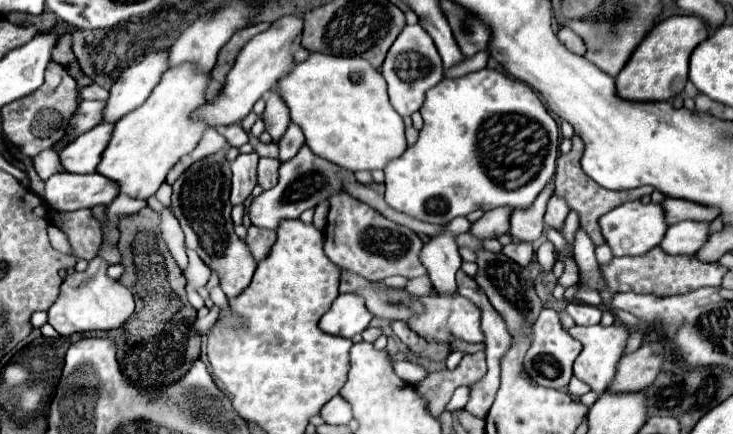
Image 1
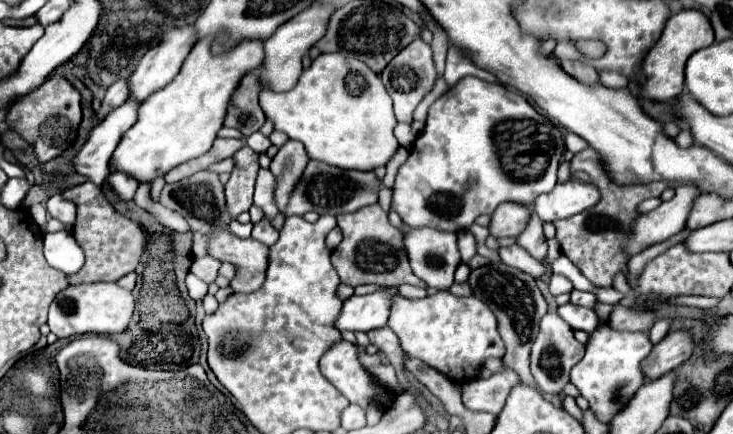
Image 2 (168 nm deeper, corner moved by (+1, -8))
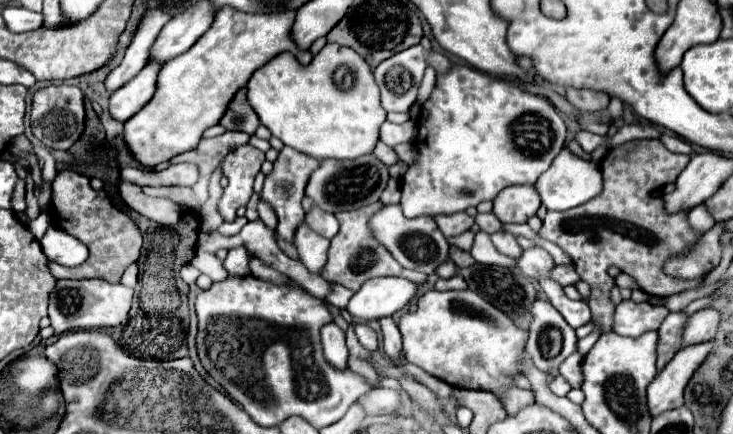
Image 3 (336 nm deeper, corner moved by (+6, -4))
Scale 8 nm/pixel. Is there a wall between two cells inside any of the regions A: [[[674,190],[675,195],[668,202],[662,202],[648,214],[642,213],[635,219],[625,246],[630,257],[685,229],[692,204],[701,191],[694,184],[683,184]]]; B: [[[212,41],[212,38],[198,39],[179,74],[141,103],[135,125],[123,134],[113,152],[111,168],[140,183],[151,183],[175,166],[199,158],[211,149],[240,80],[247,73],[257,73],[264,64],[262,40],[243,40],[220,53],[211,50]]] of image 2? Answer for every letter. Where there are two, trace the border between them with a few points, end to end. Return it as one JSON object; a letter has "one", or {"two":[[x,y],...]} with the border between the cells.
{"A":"one","B":"one"}

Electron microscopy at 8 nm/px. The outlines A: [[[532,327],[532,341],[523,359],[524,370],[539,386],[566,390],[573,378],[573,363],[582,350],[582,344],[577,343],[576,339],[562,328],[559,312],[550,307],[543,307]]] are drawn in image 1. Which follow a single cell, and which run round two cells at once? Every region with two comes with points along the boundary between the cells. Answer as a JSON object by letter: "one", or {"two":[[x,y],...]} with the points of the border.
{"A":"one"}

